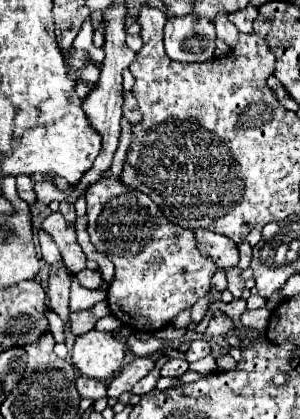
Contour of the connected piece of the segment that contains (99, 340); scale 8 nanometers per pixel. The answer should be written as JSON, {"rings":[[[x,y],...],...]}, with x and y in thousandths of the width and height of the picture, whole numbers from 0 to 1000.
{"rings":[[[300,788],[253,807],[240,831],[240,869],[267,893],[320,907],[380,897],[413,859],[413,821],[360,792]]]}

